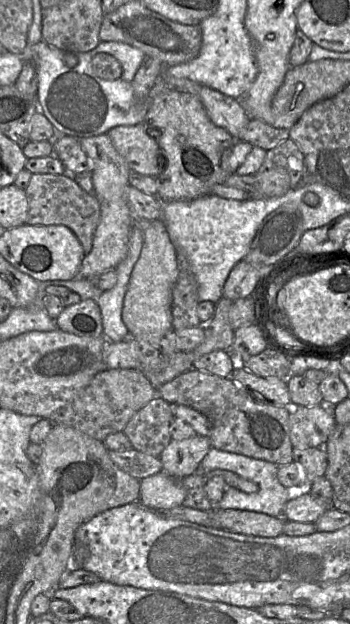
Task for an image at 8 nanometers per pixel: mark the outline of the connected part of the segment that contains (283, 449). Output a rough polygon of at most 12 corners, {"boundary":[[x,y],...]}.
{"boundary":[[192,368],[159,387],[211,424],[213,448],[294,461],[290,408]]}

